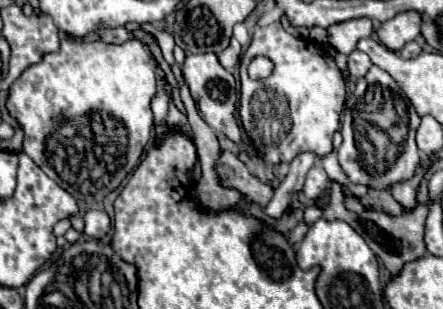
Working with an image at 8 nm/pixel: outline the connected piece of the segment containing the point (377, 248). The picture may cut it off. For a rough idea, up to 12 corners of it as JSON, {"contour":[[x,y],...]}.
{"contour":[[331,185],[323,219],[349,223],[395,277],[423,257],[425,211],[353,213]]}

